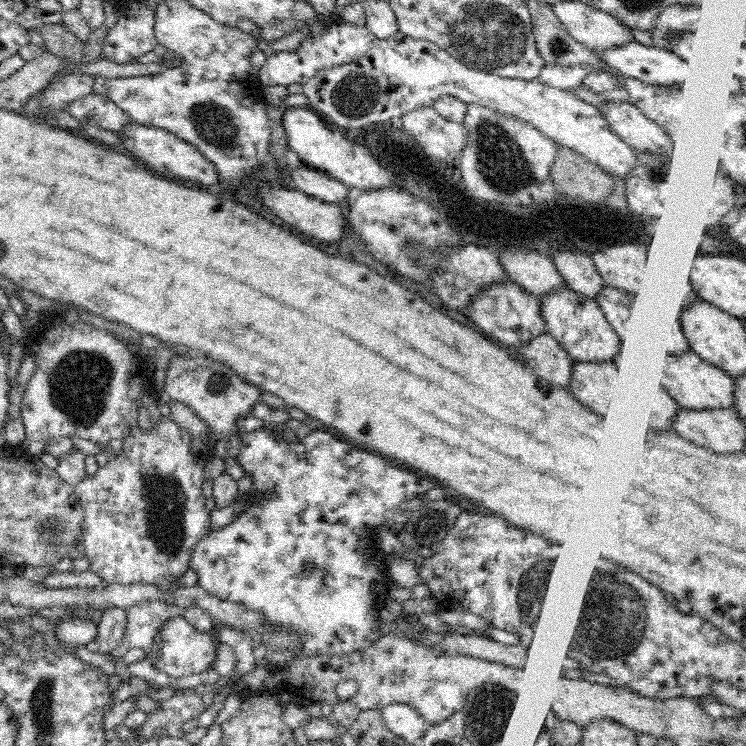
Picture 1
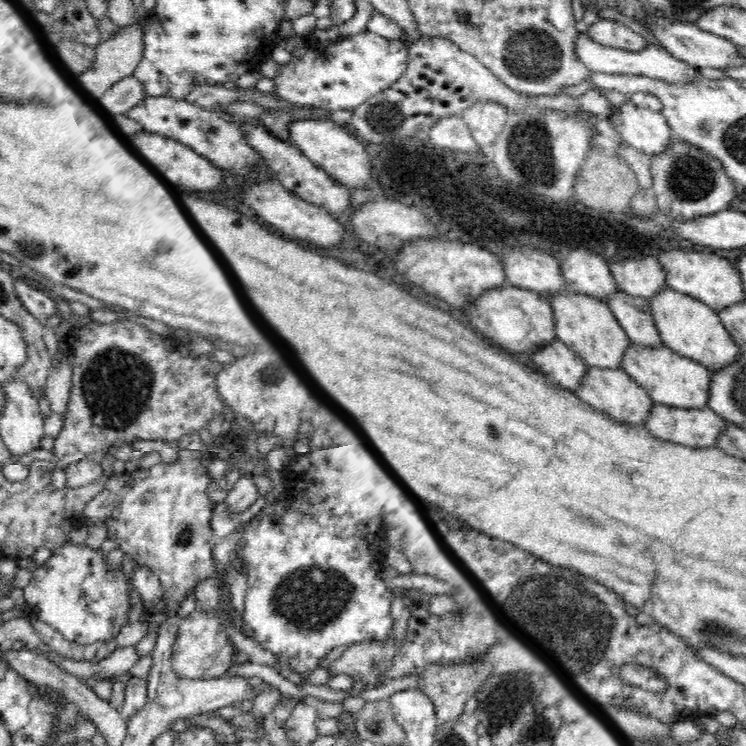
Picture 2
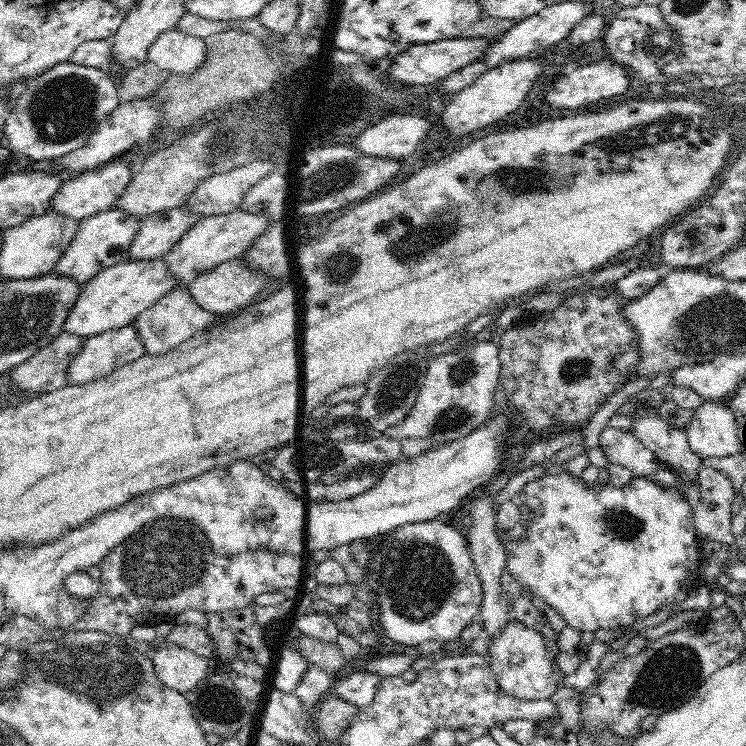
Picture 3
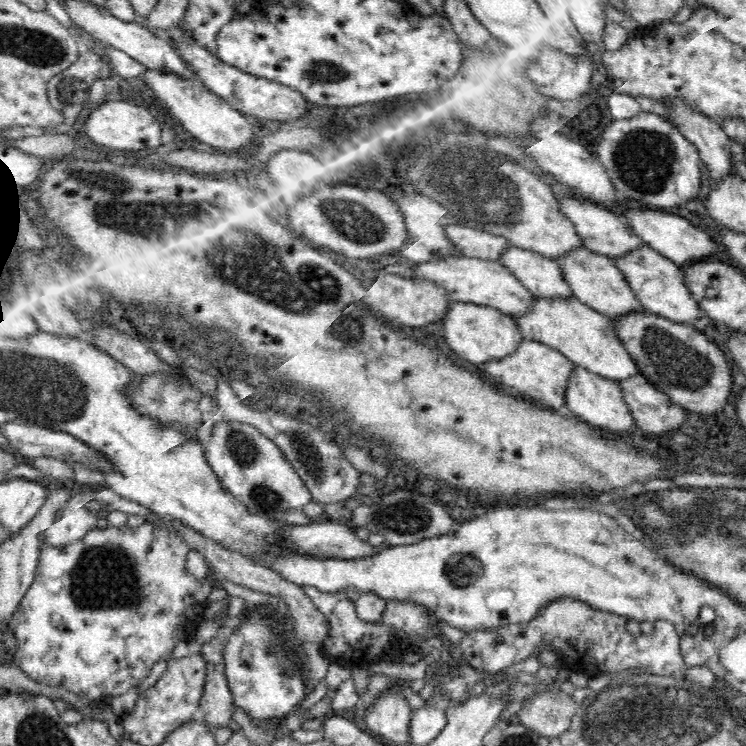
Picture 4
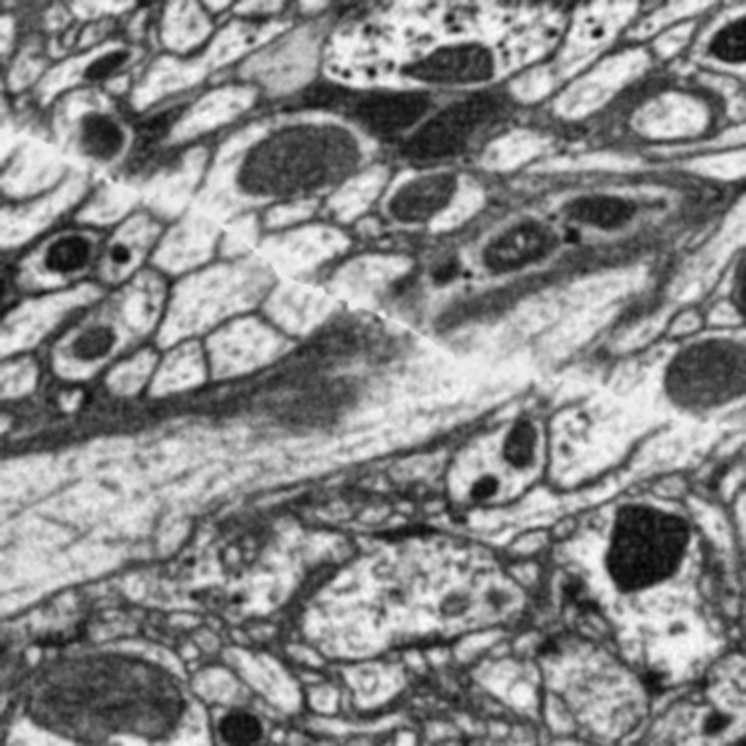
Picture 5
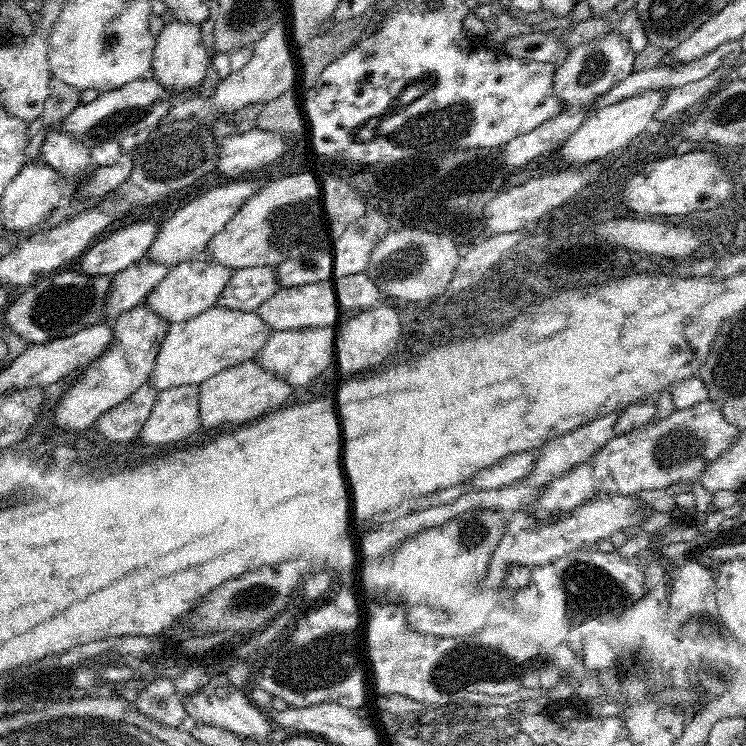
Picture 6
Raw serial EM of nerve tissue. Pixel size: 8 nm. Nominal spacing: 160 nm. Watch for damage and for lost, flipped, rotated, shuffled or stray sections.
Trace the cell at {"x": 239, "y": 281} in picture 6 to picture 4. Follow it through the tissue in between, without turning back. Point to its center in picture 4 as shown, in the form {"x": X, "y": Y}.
{"x": 541, "y": 277}

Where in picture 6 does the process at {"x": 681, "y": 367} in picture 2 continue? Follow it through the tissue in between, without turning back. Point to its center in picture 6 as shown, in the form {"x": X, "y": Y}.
{"x": 193, "y": 351}

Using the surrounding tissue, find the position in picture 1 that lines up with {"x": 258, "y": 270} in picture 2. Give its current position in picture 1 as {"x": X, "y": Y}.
{"x": 241, "y": 246}

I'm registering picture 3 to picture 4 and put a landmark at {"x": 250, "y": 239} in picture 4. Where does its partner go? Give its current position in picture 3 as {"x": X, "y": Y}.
{"x": 458, "y": 190}

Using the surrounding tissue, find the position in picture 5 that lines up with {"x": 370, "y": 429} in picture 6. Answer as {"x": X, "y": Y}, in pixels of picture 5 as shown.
{"x": 418, "y": 363}

